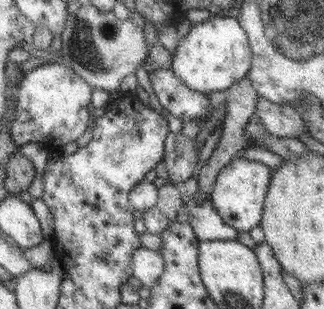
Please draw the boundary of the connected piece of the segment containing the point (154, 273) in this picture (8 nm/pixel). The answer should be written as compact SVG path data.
M143 246L133 250L131 257L132 276L139 280L142 287L151 288L156 285L159 275L163 272L163 259L157 251L145 249Z

